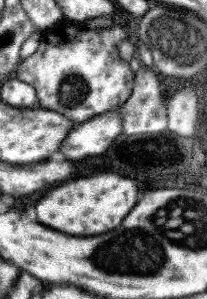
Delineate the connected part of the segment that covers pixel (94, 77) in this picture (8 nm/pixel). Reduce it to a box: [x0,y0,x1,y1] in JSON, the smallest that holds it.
[16,18,136,123]

